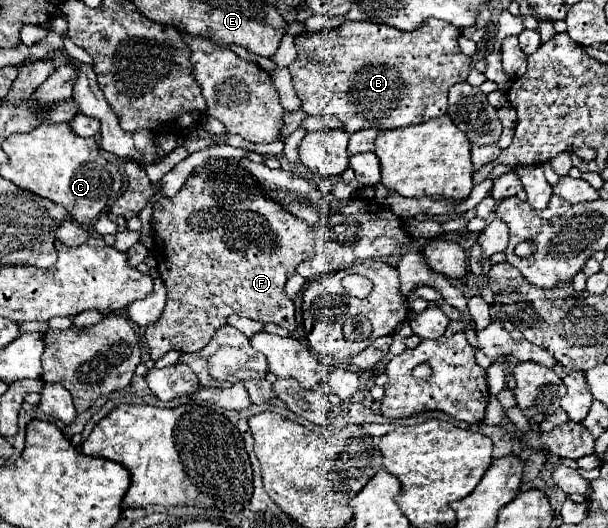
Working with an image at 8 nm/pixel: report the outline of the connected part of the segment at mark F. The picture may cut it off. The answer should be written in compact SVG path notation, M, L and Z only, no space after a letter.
M210 158L202 166L194 168L176 196L166 196L160 182L148 182L144 168L132 160L124 164L124 172L128 178L128 188L110 206L110 212L128 220L139 216L148 202L152 202L154 212L150 224L154 228L154 254L158 262L158 274L168 290L168 302L160 320L148 326L144 334L152 360L162 358L170 350L196 352L204 348L212 334L224 326L232 314L260 320L264 324L274 322L290 332L296 330L294 302L284 296L284 284L296 272L296 266L292 268L292 228L306 228L304 220L288 214L288 210L272 202L272 198L268 198L264 190L256 186L252 174L246 174L246 170L236 164L236 160Z

